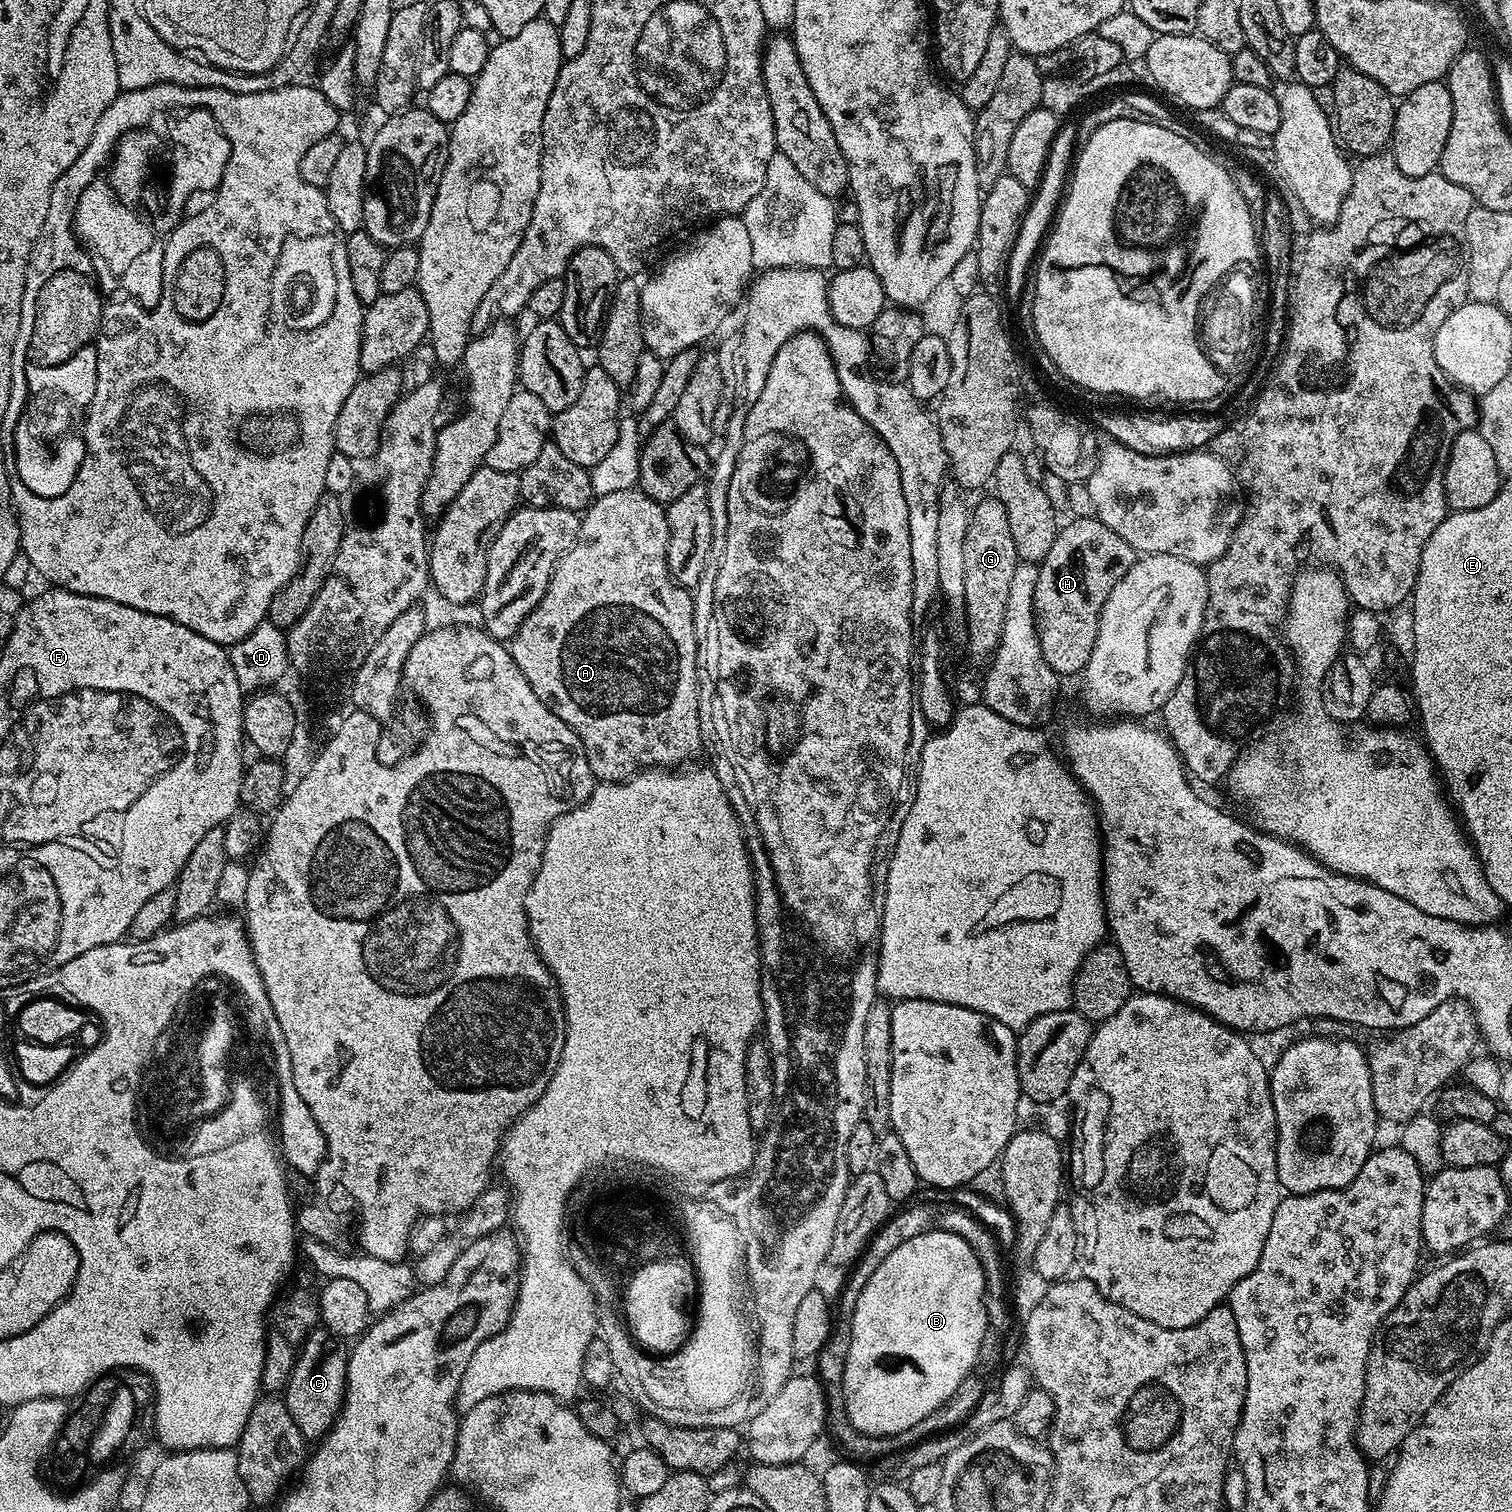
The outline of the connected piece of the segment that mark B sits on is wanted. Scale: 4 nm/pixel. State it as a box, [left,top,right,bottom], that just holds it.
[844,1232,988,1436]

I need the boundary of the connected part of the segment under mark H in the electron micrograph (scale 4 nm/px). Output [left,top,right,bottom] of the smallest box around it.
[1034,516,1138,677]

